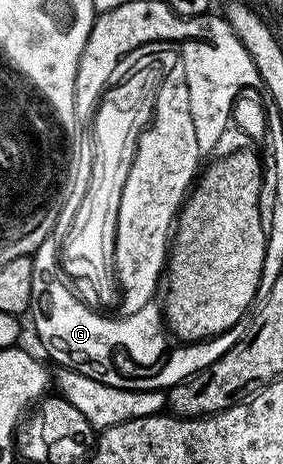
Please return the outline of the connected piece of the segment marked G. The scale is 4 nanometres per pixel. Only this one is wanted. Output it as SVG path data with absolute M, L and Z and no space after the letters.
M52 233L49 237L45 237L45 241L41 241L33 256L33 297L29 320L31 319L32 325L35 326L35 335L39 338L40 345L51 354L52 364L60 363L58 365L60 368L76 371L85 377L93 377L93 381L101 381L117 389L163 391L175 387L184 379L196 375L201 369L213 365L213 361L229 353L229 349L233 349L233 345L237 345L237 341L245 337L245 329L248 325L246 318L237 321L237 325L233 325L225 333L214 335L212 339L203 339L199 343L179 342L169 334L160 308L154 302L147 303L145 309L132 315L112 317L110 314L100 313L94 306L86 307L67 288L66 282L68 283L68 280L61 274L61 239L58 234Z

